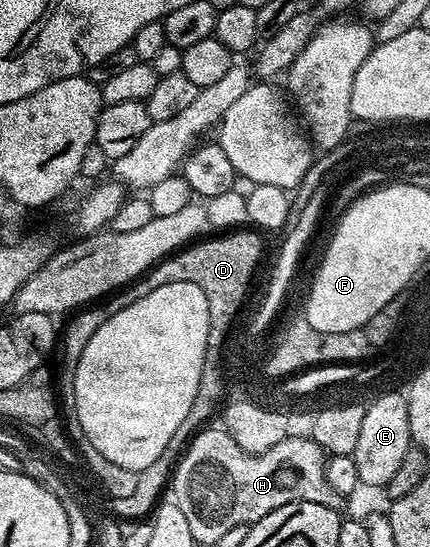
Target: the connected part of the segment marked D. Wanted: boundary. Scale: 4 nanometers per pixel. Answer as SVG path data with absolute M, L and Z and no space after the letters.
M238 228L233 232L219 233L217 236L219 238L210 238L207 242L198 240L193 244L187 244L181 250L174 251L170 257L162 259L157 266L147 270L141 278L125 287L126 298L119 298L118 295L114 294L105 300L99 300L71 313L68 318L70 323L67 324L66 331L63 334L61 331L62 371L59 374L57 371L56 378L60 383L60 406L63 411L66 410L65 431L77 449L77 457L82 462L86 461L87 468L102 481L107 499L112 496L132 494L132 490L136 486L136 470L122 470L116 464L112 464L112 460L100 456L100 452L96 452L96 448L92 448L92 444L80 428L78 417L73 409L74 377L76 376L76 368L80 364L80 356L84 352L88 340L92 340L96 328L100 328L100 324L104 324L104 320L112 320L112 316L116 316L116 312L120 312L120 308L128 308L128 304L141 300L143 297L142 286L156 286L158 288L158 282L196 284L196 288L200 288L204 292L208 304L212 304L212 306L208 306L208 310L212 310L212 316L232 316L232 312L240 312L243 309L242 301L245 300L246 293L250 290L250 281L254 278L254 269L258 266L258 257L262 254L263 235L250 228Z

